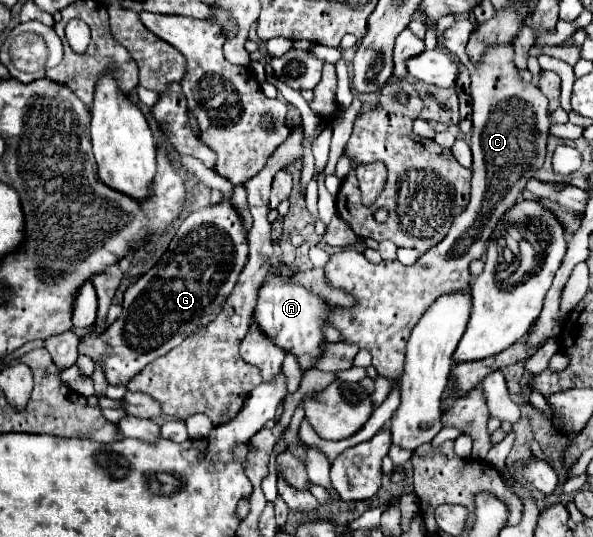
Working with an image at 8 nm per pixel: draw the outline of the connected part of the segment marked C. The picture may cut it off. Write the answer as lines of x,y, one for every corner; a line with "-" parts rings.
457,20
443,38
445,46
455,52
471,72
473,134
469,146
473,152
473,188
469,206
453,220
449,234
437,246
421,254
411,266
403,266
399,260
381,260
379,264
373,264
355,250
335,252
325,264
325,282
345,290
357,300
357,304
349,308
331,304
327,308
327,322
341,332
343,342
369,350
377,374
389,380
401,376
405,342
429,302
447,290
469,288
469,262
481,258
485,242
497,222
519,202
529,178
547,158
547,98
537,86
521,82
513,64
513,44
493,46
485,52
479,64
471,64
465,54
465,44
473,30
469,20

